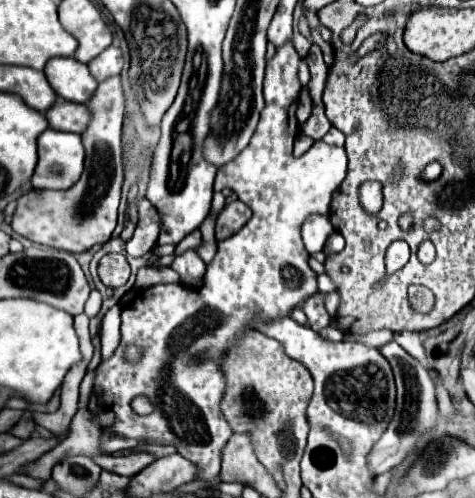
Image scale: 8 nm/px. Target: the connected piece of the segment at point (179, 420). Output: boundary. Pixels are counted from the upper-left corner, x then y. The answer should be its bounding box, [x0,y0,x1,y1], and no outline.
[93,42,347,480]

